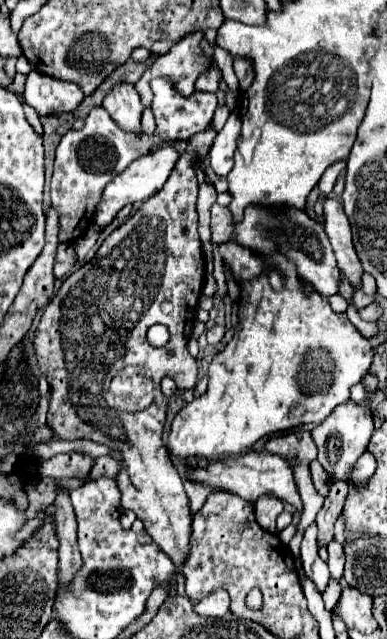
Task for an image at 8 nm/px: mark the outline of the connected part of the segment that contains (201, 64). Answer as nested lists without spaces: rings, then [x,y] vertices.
[[[204,32],[188,34],[188,38],[182,38],[168,50],[168,54],[162,54],[146,72],[142,78],[136,82],[136,90],[142,98],[144,106],[150,106],[152,102],[152,90],[150,90],[150,80],[156,76],[170,76],[180,94],[188,96],[194,90],[196,78],[212,66],[210,58],[204,54],[200,42],[204,40]]]

